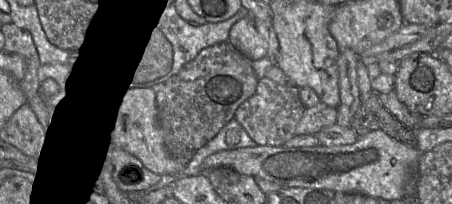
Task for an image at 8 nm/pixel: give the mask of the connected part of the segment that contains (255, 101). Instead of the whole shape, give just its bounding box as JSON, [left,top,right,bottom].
[234,77,306,146]

